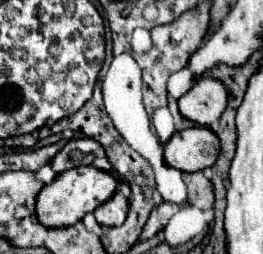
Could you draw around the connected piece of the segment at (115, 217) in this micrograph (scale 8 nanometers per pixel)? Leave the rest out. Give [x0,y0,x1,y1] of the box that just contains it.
[95,190,129,226]

